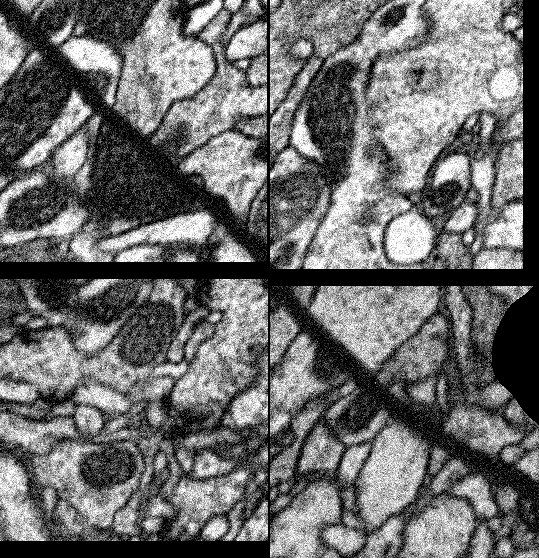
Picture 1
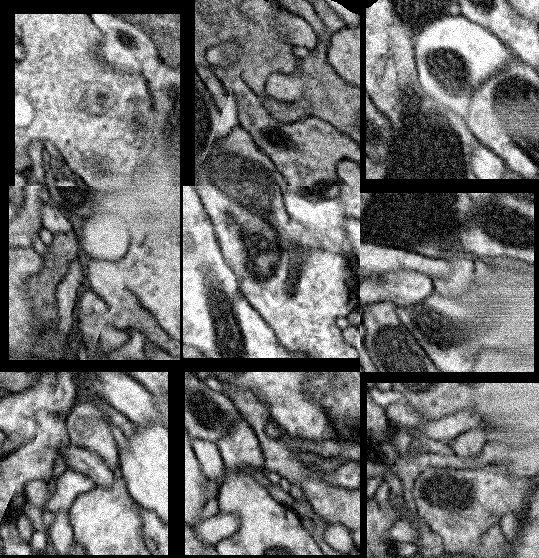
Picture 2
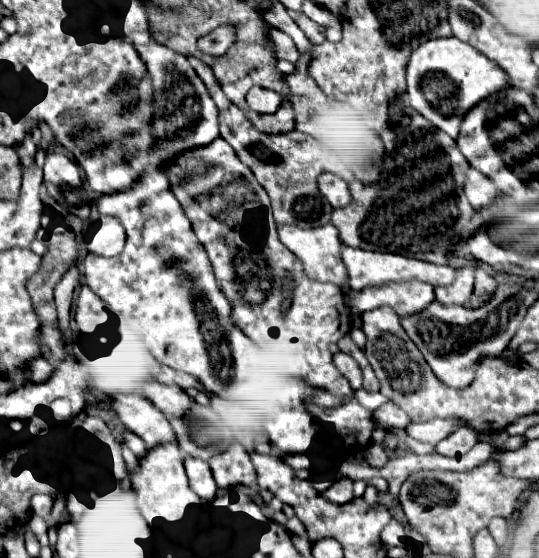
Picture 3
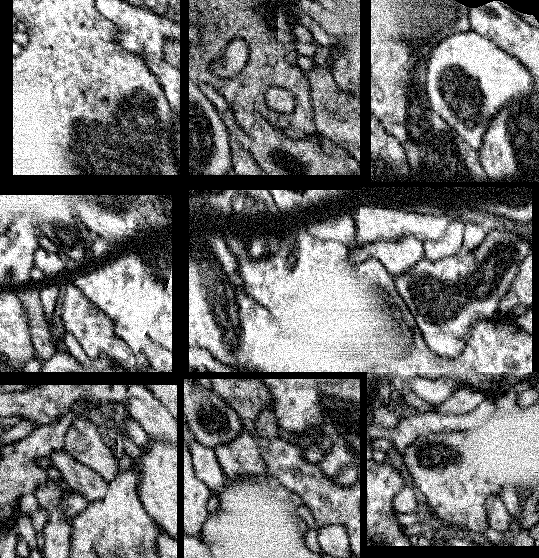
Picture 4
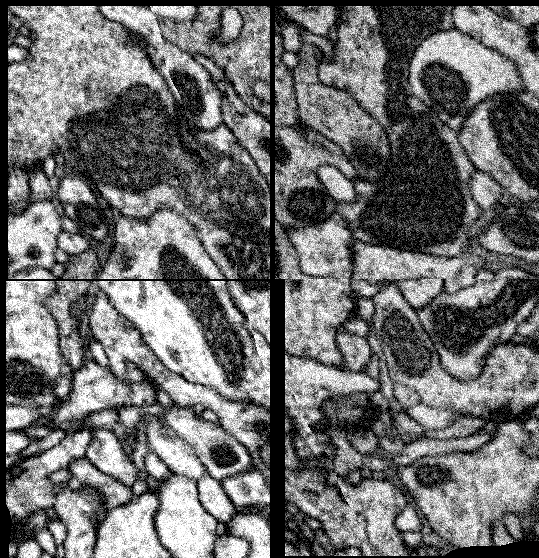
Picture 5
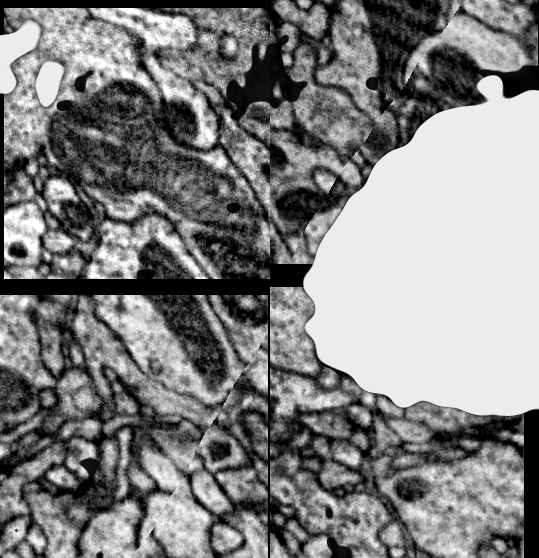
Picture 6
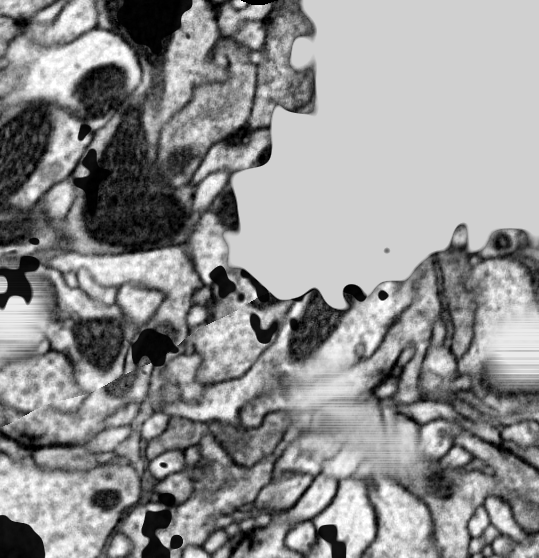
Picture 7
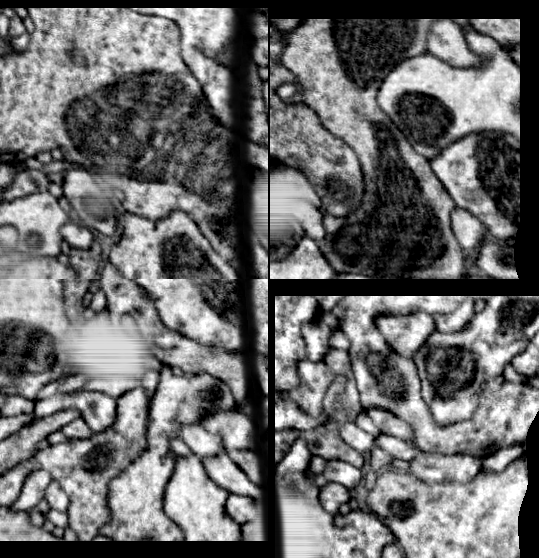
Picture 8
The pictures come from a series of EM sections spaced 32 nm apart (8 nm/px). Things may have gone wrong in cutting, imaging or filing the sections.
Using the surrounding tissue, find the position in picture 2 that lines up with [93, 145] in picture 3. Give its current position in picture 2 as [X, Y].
[103, 172]

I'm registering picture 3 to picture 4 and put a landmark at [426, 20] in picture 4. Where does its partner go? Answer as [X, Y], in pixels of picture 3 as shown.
[409, 26]

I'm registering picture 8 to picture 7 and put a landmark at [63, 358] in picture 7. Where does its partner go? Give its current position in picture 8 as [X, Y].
[487, 383]

